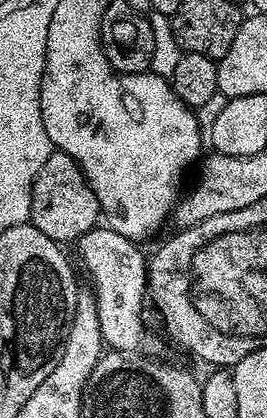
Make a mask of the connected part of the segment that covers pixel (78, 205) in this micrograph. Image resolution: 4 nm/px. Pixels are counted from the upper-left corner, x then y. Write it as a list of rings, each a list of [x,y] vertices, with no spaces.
[[[55,152],[47,156],[47,164],[39,168],[39,176],[33,181],[31,192],[31,212],[29,222],[43,236],[58,244],[76,243],[87,232],[91,232],[99,222],[99,207],[95,192],[89,187],[85,174],[77,167],[77,162],[71,156]]]

